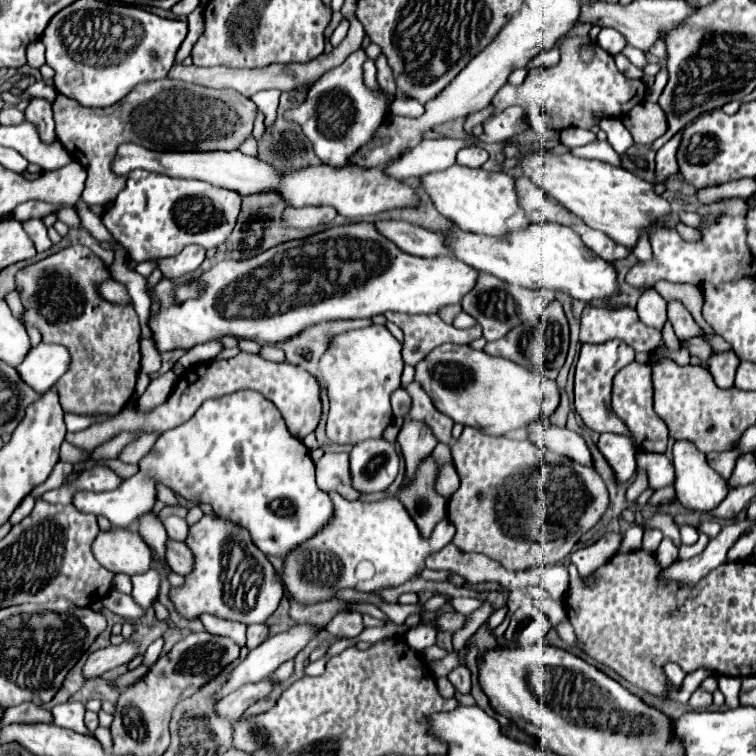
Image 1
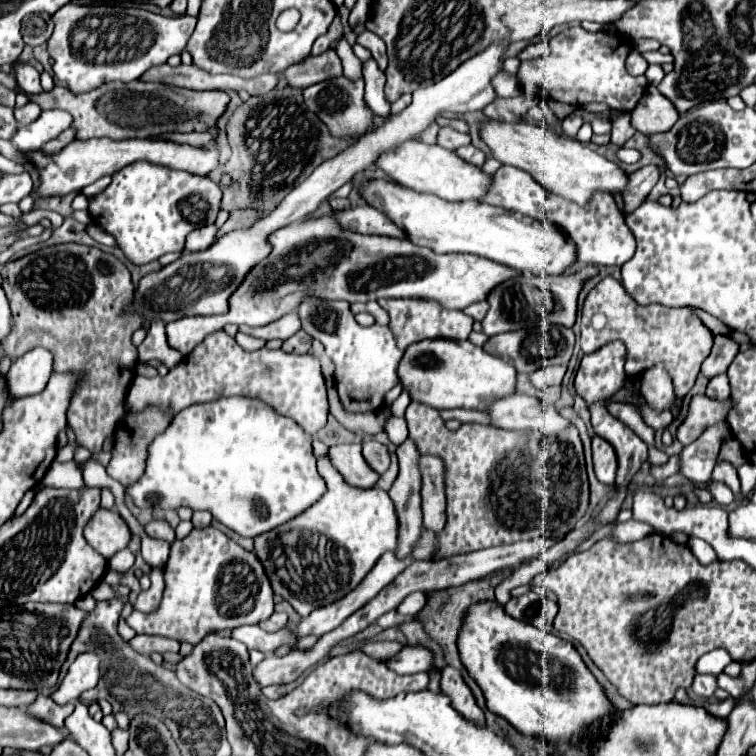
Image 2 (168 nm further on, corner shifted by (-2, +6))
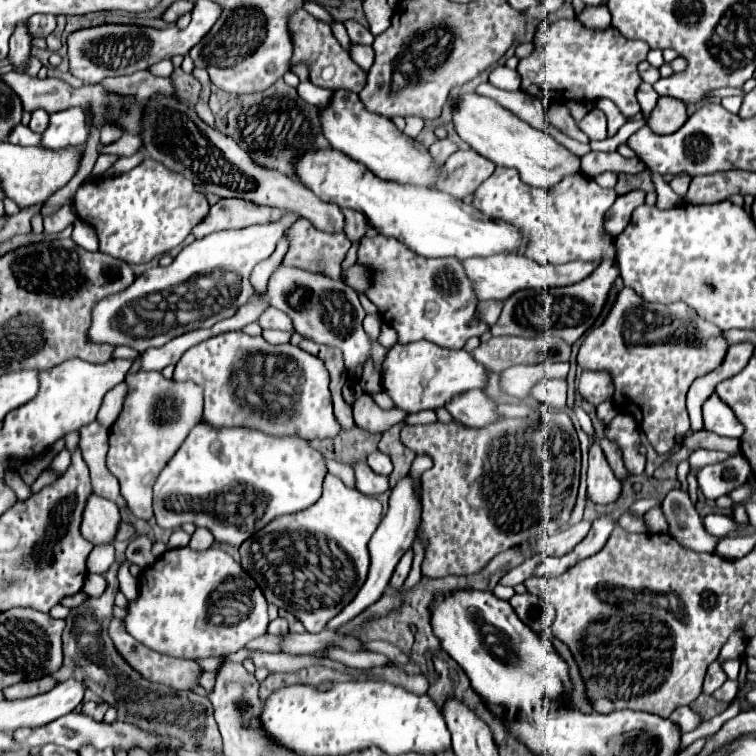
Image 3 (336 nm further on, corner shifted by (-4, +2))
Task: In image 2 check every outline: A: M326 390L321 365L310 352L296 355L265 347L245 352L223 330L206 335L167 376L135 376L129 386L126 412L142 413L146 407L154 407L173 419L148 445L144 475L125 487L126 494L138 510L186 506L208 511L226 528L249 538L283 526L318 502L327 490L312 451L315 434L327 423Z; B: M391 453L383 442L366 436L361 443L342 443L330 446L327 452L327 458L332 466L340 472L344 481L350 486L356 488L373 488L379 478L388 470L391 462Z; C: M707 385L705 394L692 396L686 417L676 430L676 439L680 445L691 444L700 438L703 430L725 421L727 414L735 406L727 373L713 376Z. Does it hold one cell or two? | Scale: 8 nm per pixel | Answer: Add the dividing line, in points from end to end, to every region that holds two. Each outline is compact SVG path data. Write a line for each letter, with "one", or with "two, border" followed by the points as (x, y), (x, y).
A: two, border (173, 417), (192, 403), (222, 396), (246, 395), (261, 398), (313, 436)
B: two, border (361, 442), (363, 460), (379, 474)
C: two, border (704, 394), (715, 400), (724, 400), (731, 397)

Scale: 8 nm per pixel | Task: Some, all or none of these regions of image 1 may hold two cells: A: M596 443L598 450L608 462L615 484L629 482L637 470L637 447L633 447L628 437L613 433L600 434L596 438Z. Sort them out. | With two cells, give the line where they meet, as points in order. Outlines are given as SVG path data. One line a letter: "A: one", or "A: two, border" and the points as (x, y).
A: one

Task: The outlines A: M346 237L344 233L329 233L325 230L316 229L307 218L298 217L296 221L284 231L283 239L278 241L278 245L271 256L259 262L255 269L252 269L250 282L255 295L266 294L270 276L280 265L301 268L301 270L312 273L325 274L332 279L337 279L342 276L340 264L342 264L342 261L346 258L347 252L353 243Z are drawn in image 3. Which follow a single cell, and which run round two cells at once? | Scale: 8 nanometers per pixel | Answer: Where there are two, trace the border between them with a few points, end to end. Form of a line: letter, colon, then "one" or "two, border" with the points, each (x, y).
A: two, border (283, 239), (288, 244), (281, 259), (283, 264)

